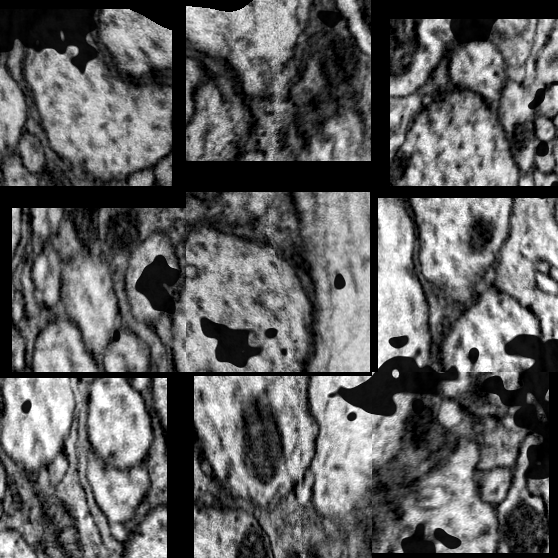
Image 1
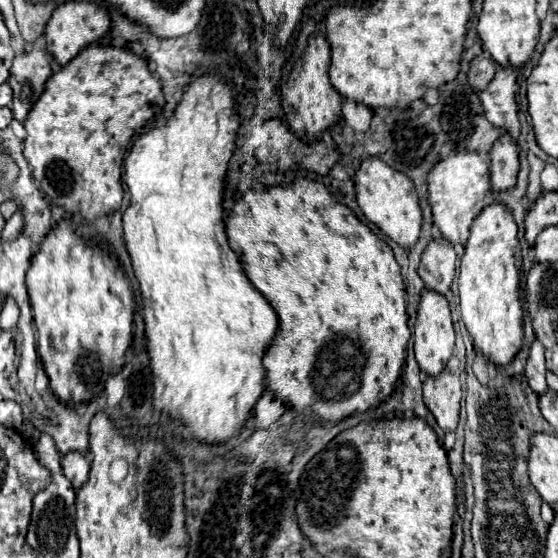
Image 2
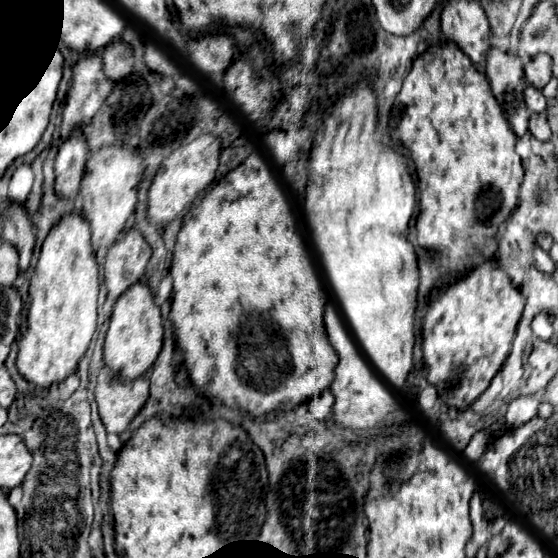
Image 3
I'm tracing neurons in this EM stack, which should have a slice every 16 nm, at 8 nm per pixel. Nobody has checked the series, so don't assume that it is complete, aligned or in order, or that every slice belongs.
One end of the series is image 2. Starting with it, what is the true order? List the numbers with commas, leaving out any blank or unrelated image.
2, 3, 1

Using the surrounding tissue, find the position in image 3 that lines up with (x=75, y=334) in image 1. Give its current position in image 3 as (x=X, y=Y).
(x=84, y=234)

